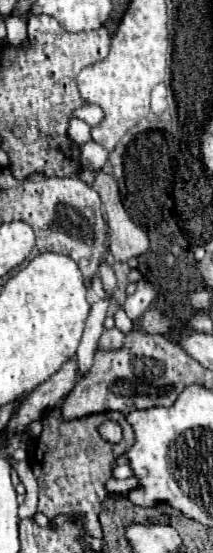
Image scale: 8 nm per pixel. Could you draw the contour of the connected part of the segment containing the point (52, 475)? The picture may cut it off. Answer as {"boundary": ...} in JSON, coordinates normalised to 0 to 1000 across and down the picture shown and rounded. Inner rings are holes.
{"boundary":[[[244,740],[207,758],[197,787],[178,790],[169,819],[160,819],[160,859],[178,866],[188,881],[188,906],[178,924],[216,935],[254,935],[272,928],[357,928],[404,939],[404,964],[423,971],[479,971],[469,953],[469,928],[488,924],[479,910],[526,892],[498,884],[498,870],[526,863],[526,844],[554,826],[573,826],[634,797],[629,779],[582,758],[573,747],[516,743],[469,750],[413,750],[385,758],[300,758],[282,740]],[[488,761],[554,761],[573,772],[573,797],[563,801],[507,801],[479,794],[460,772]]]}

